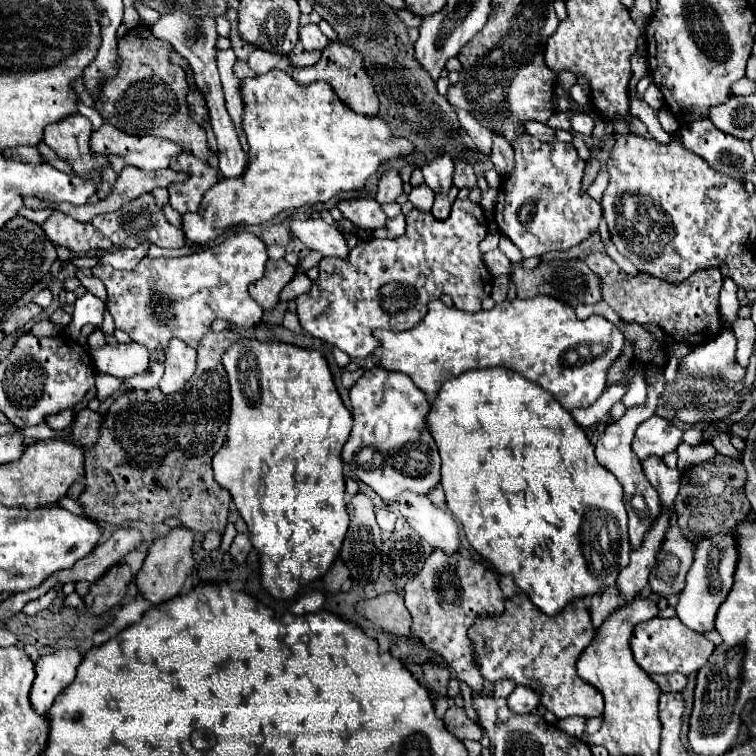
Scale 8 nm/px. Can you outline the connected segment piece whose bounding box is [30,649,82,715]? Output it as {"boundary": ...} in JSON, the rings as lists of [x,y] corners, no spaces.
{"boundary":[[[62,649],[38,659],[30,701],[40,715],[46,715],[56,695],[74,681],[76,667],[80,661],[82,661],[82,655],[76,649]]]}

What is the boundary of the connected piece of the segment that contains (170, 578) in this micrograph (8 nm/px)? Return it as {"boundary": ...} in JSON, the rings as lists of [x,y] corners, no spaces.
{"boundary":[[[172,529],[166,537],[160,537],[158,541],[152,543],[152,547],[144,559],[144,565],[136,575],[136,587],[144,599],[148,599],[154,605],[162,605],[178,595],[188,573],[194,567],[192,537],[194,537],[194,533],[188,529]]]}

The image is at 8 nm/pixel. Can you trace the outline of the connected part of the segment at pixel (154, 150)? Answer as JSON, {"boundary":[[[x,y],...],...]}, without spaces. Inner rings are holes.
{"boundary":[[[104,121],[100,129],[92,133],[92,151],[94,153],[114,153],[120,155],[126,165],[134,165],[144,171],[168,169],[170,163],[184,153],[178,143],[170,139],[156,139],[152,135],[128,135],[116,127],[110,127],[110,121]]]}

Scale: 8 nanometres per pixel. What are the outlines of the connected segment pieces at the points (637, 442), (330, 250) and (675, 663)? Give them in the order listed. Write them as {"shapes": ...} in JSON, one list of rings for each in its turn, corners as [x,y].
{"shapes":[[[[652,415],[648,421],[640,423],[640,427],[636,429],[632,449],[640,461],[644,461],[650,455],[664,457],[676,451],[676,447],[682,443],[682,433],[684,431],[672,425],[670,421]]],[[[306,219],[306,221],[290,221],[290,231],[296,239],[300,239],[308,249],[320,251],[328,257],[348,259],[348,243],[336,225],[328,225],[322,219]]],[[[654,617],[650,621],[640,623],[630,639],[630,647],[634,653],[636,663],[650,675],[650,673],[696,673],[700,667],[706,665],[708,657],[714,651],[714,643],[708,641],[704,635],[684,627],[678,617],[660,619]]]]}

